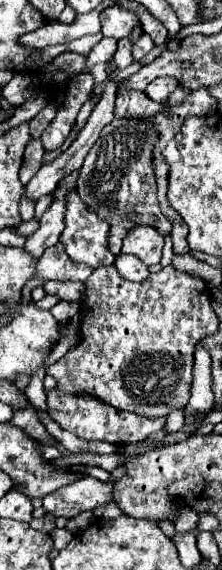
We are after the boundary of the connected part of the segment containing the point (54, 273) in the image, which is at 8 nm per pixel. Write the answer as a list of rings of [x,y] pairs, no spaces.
[[[55,244],[53,248],[45,250],[43,256],[37,262],[37,278],[33,278],[29,284],[25,284],[22,289],[22,298],[25,302],[32,301],[29,297],[33,288],[41,286],[41,282],[45,280],[79,280],[85,282],[93,270],[89,270],[89,266],[77,266],[73,262],[69,262],[67,254],[63,250],[64,246]]]

